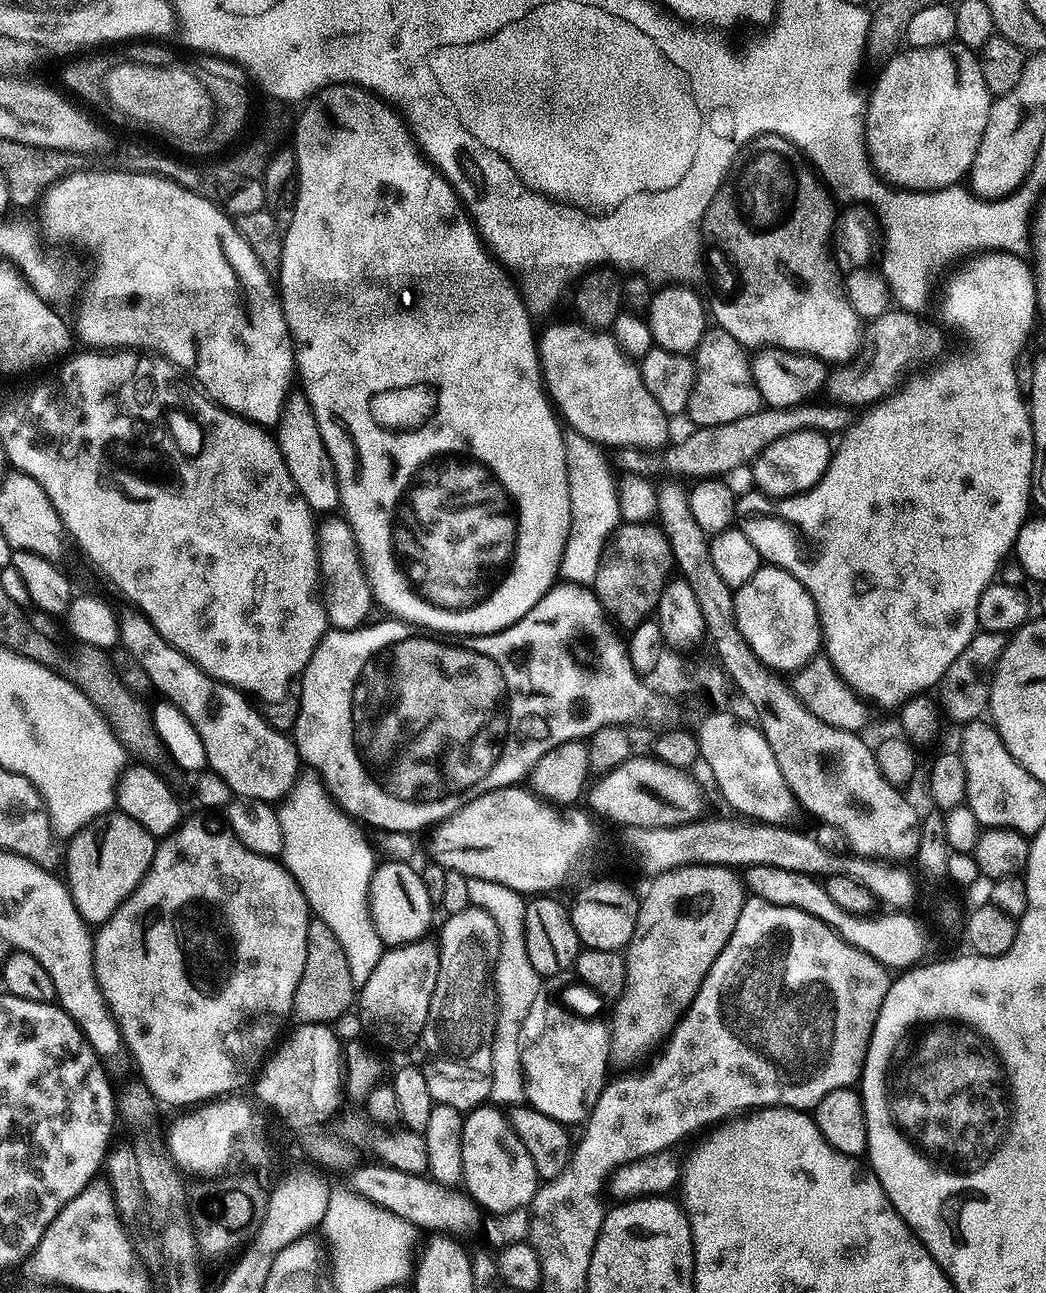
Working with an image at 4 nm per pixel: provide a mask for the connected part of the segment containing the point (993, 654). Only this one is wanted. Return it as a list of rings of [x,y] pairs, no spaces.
[[[977,631],[974,638],[950,662],[950,670],[941,678],[938,685],[938,703],[943,715],[948,716],[957,726],[969,724],[971,720],[981,719],[988,712],[990,702],[990,690],[992,689],[992,673],[996,671],[996,664],[1000,661],[1000,655],[1006,643],[1006,636],[1003,632]]]

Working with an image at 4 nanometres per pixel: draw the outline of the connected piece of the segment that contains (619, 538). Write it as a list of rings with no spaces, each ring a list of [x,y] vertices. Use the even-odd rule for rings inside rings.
[[[652,522],[621,523],[612,533],[598,566],[594,591],[600,605],[617,625],[635,626],[655,613],[660,595],[668,585],[674,559],[668,533]]]

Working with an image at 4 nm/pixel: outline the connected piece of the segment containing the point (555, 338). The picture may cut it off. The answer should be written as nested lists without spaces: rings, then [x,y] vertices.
[[[579,322],[552,324],[545,332],[539,333],[538,347],[545,389],[567,427],[578,430],[578,434],[610,450],[626,447],[641,450],[663,449],[669,443],[669,416],[664,413],[662,406],[658,406],[658,402],[654,402],[650,390],[646,390],[639,363],[629,360],[607,331],[589,328]]]

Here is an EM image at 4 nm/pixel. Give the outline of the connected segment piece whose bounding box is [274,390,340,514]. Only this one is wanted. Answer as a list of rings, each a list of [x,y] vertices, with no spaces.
[[[303,390],[289,391],[282,406],[280,421],[274,426],[274,435],[276,445],[282,450],[286,470],[290,470],[290,478],[294,478],[294,486],[300,491],[313,513],[328,514],[339,509],[340,487],[334,462],[326,450],[326,442],[322,442],[322,430],[318,430],[312,403],[306,398]]]

